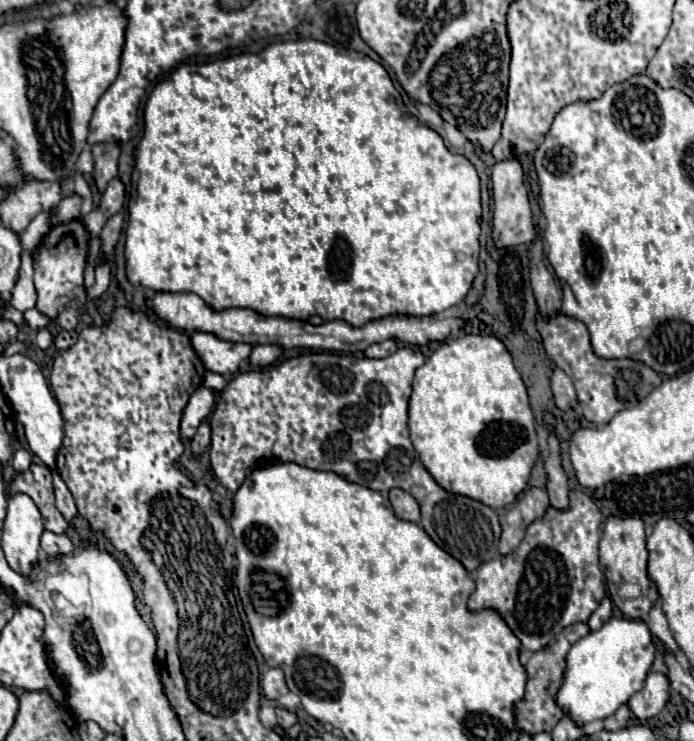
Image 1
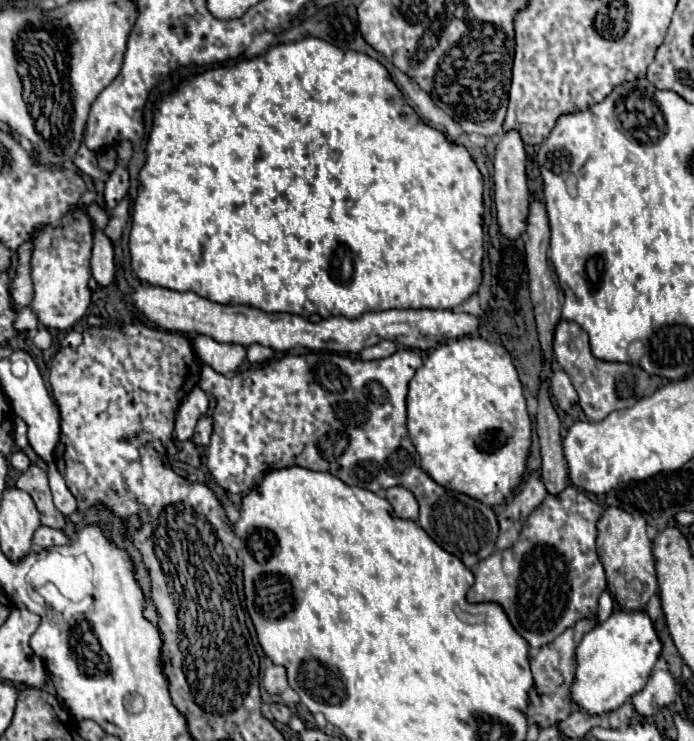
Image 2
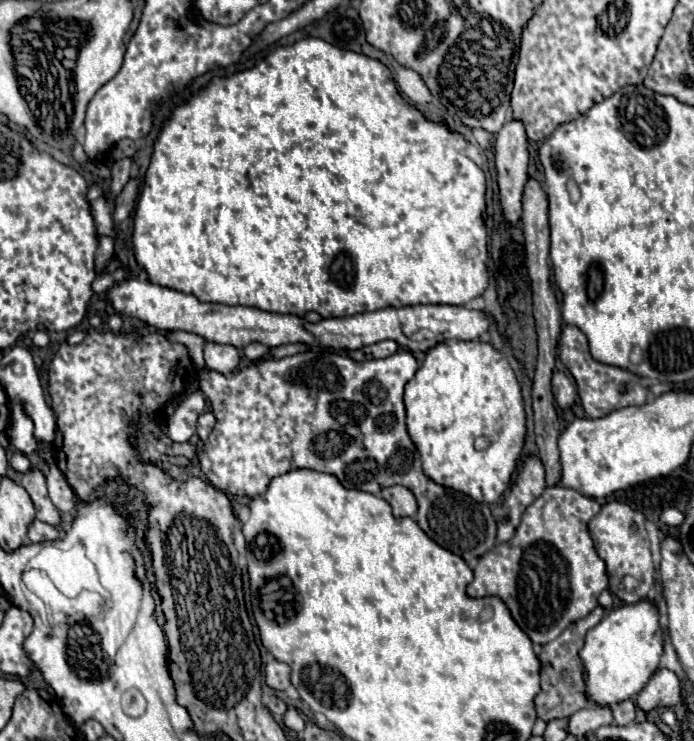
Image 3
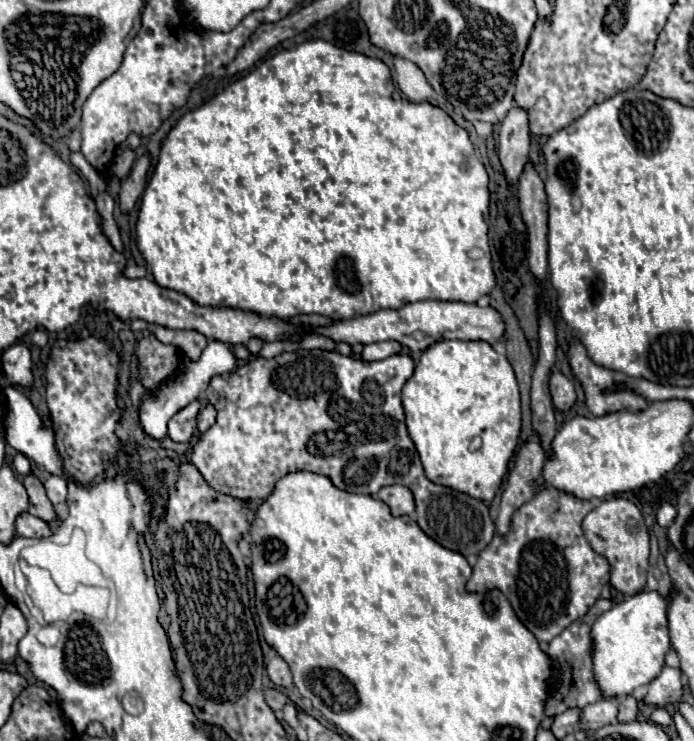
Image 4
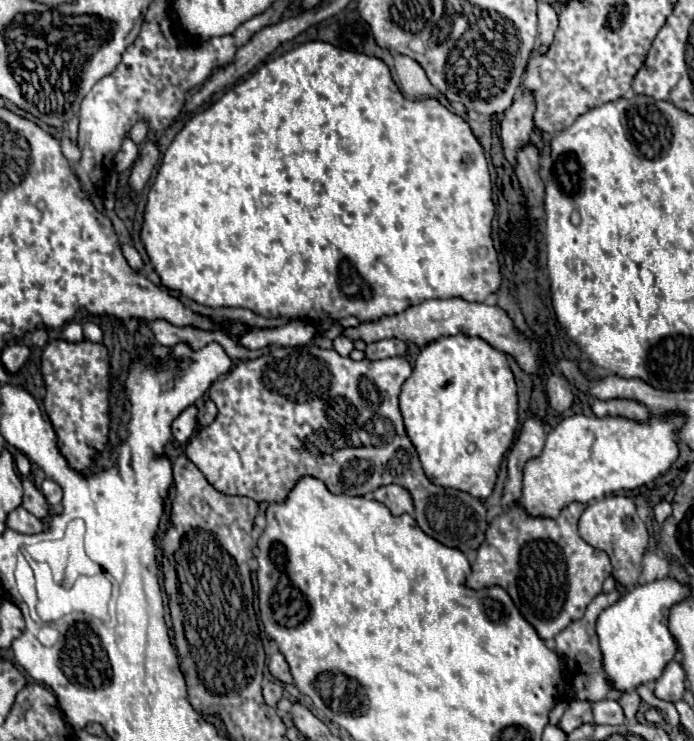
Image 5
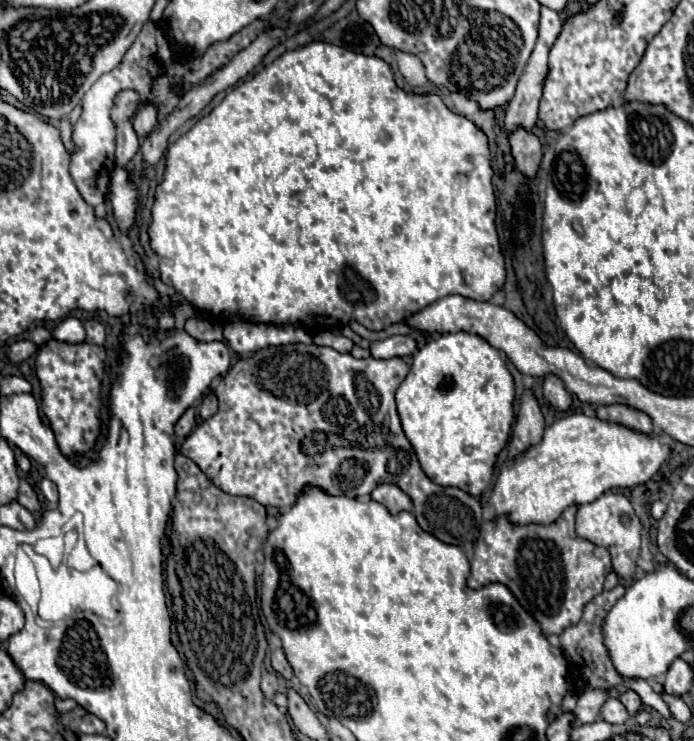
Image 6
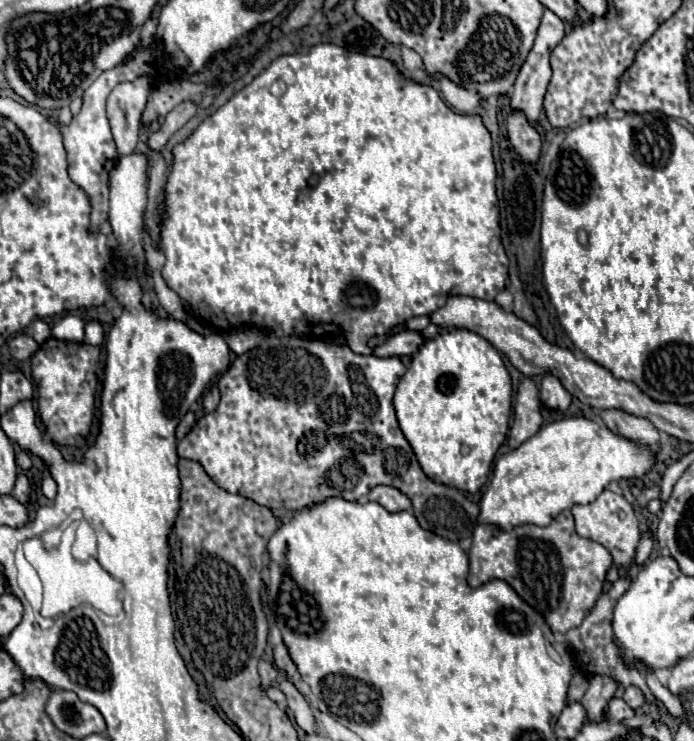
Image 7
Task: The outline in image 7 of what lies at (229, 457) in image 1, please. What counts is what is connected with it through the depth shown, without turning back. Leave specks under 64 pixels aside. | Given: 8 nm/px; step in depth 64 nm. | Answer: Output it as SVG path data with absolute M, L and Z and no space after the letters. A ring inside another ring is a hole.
M306 338L264 340L260 346L236 356L220 376L222 398L218 408L198 418L188 436L178 442L178 456L200 462L208 476L226 492L246 496L270 510L300 510L332 496L356 502L378 484L394 486L412 500L414 516L422 528L458 542L458 520L460 536L470 536L478 524L480 510L458 490L436 484L422 472L392 406L392 394L404 372L406 368L396 356L362 356L354 354L346 344L336 346L326 340Z

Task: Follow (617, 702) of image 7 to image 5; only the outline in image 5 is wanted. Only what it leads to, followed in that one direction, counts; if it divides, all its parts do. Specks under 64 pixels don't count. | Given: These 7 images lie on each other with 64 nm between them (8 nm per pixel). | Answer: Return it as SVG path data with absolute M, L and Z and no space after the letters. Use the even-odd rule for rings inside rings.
M600 700L594 704L594 724L624 724L626 716L616 700Z

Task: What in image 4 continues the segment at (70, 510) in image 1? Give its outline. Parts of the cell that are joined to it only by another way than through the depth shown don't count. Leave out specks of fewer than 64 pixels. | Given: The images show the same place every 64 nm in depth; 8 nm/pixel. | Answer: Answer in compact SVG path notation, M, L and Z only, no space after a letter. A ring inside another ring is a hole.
M50 476L46 482L44 482L44 488L46 488L46 494L50 498L52 504L62 504L66 502L66 480L60 478L60 476Z

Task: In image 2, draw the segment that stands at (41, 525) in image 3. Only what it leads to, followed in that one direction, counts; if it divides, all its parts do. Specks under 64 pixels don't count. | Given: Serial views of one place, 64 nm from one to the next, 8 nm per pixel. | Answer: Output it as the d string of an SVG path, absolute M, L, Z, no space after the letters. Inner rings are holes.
M40 526L34 532L32 540L34 540L36 548L50 548L54 544L68 544L68 538L64 536L62 530L54 530L54 528L48 528L48 526Z

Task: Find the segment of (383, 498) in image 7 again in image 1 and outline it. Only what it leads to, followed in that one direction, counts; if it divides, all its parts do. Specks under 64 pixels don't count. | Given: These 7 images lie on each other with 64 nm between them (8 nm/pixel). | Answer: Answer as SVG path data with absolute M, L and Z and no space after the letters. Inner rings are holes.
M392 488L390 490L390 504L394 508L394 514L402 520L410 520L410 522L420 522L420 508L418 502L404 490L400 488Z

